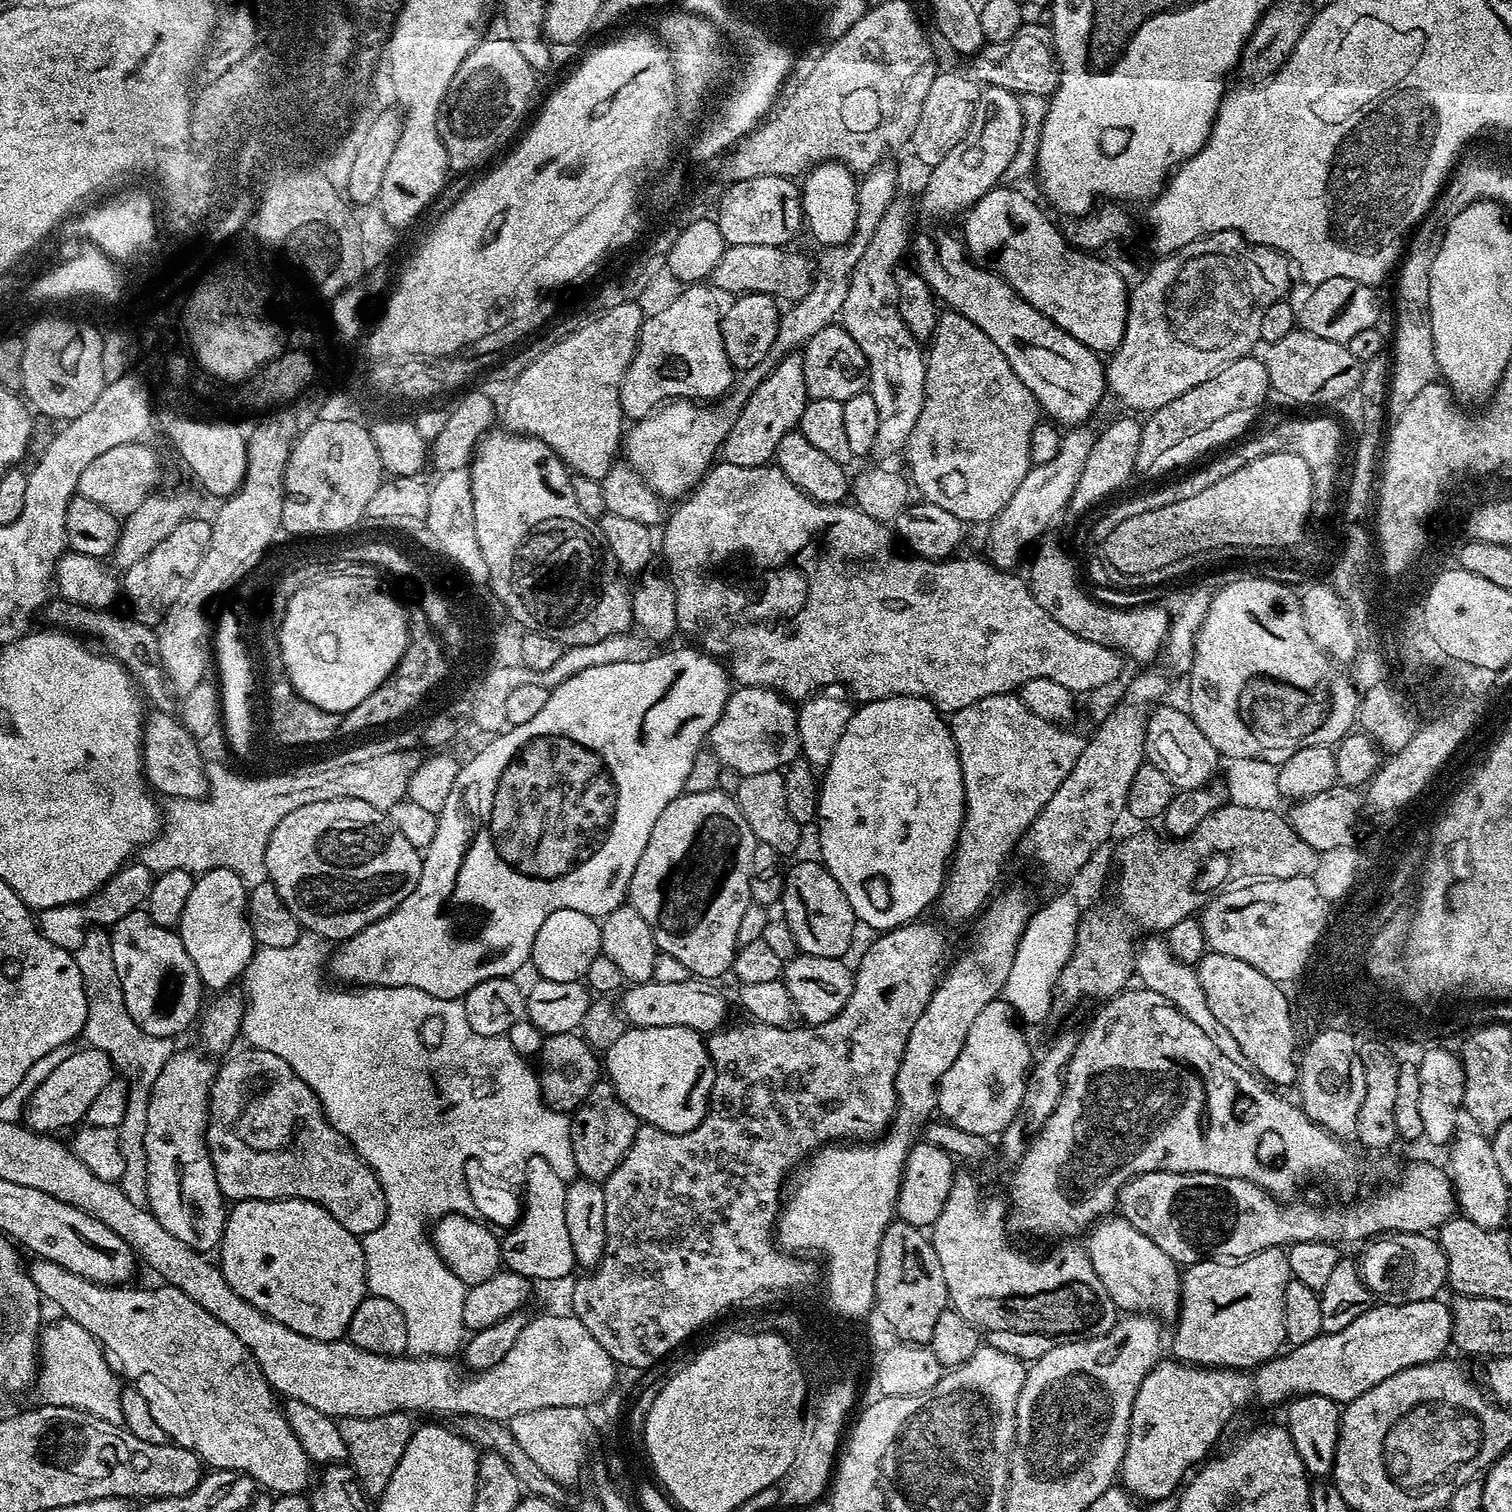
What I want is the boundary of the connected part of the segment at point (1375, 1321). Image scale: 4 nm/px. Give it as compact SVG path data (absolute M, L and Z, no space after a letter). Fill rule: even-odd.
M1442 1301L1377 1303L1354 1318L1346 1330L1326 1332L1310 1342L1289 1347L1255 1371L1202 1368L1175 1358L1157 1360L1142 1378L1132 1403L1119 1483L1133 1497L1145 1496L1148 1502L1173 1495L1219 1442L1224 1427L1255 1396L1260 1404L1283 1405L1298 1396L1325 1396L1347 1402L1366 1394L1378 1382L1386 1382L1398 1370L1441 1359L1452 1344L1452 1310Z

